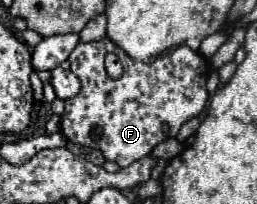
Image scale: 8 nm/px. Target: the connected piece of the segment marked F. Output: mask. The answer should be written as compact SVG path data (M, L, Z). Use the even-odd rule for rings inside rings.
M102 38L88 44L80 42L68 62L72 72L80 78L82 90L78 96L66 100L60 124L62 134L70 142L102 150L106 160L112 160L122 168L148 156L166 136L176 136L180 126L198 116L208 100L208 62L188 46L178 46L152 64L144 64L132 60L110 38ZM108 52L116 54L124 66L124 74L118 80L108 78L104 70L104 56ZM162 124L170 126L168 134L162 132Z

